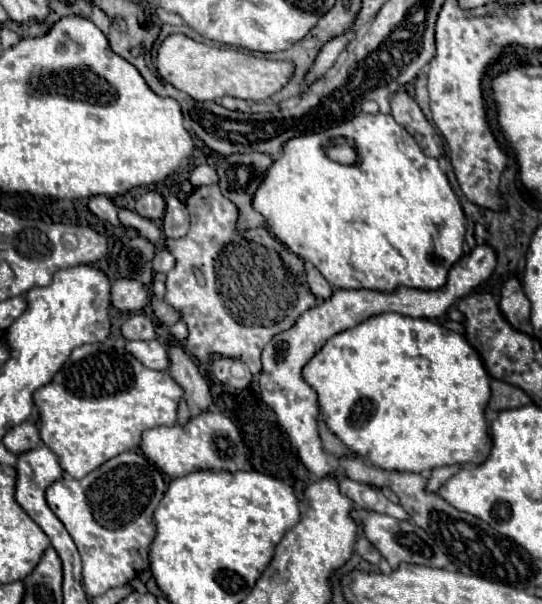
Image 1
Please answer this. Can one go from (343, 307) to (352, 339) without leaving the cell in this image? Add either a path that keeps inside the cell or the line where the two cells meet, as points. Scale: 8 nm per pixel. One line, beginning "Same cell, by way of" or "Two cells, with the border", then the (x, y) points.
Two cells, with the border (316, 354), (327, 343), (327, 340), (330, 340), (333, 336), (347, 330), (352, 330), (355, 326), (366, 322), (373, 316), (386, 313)

